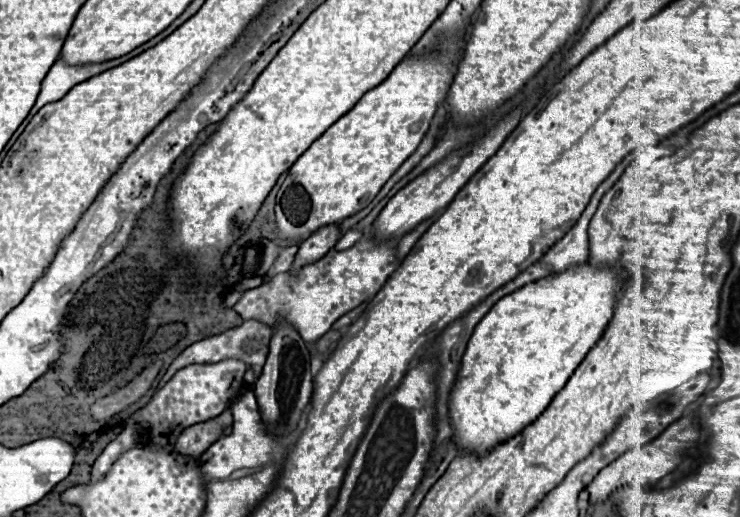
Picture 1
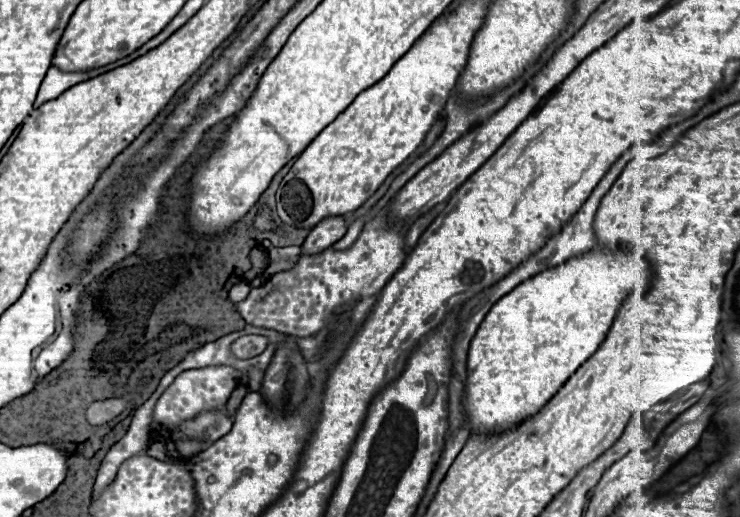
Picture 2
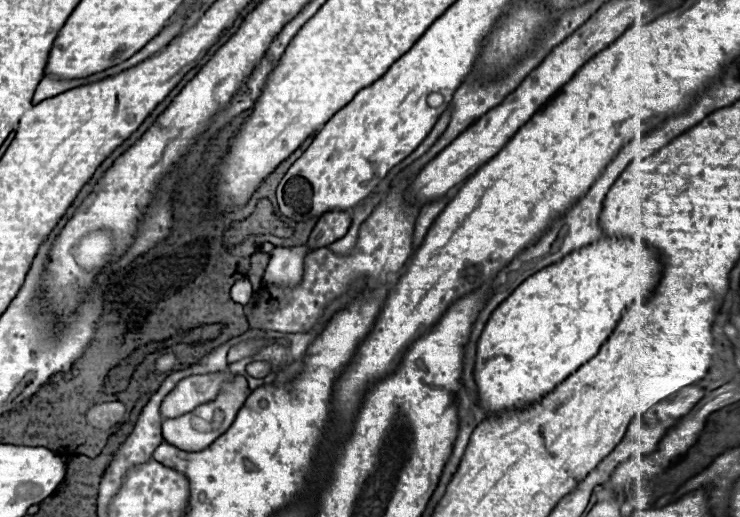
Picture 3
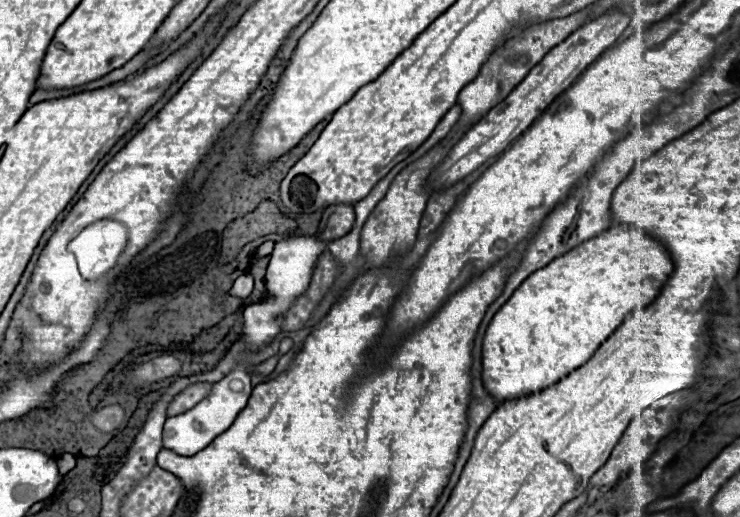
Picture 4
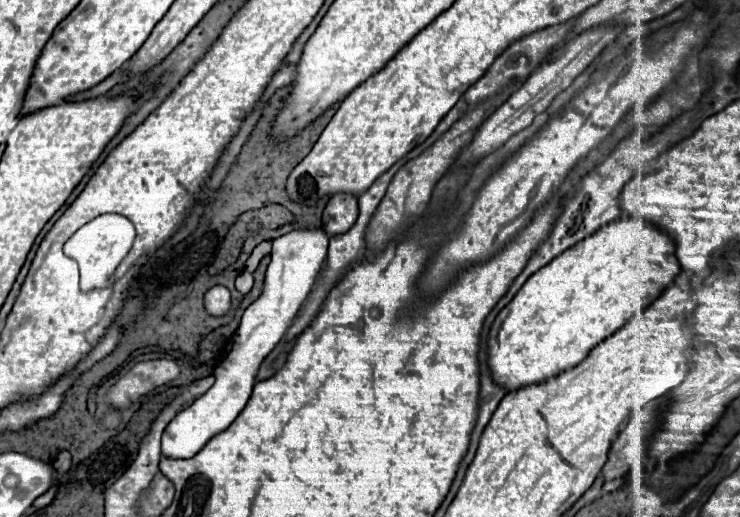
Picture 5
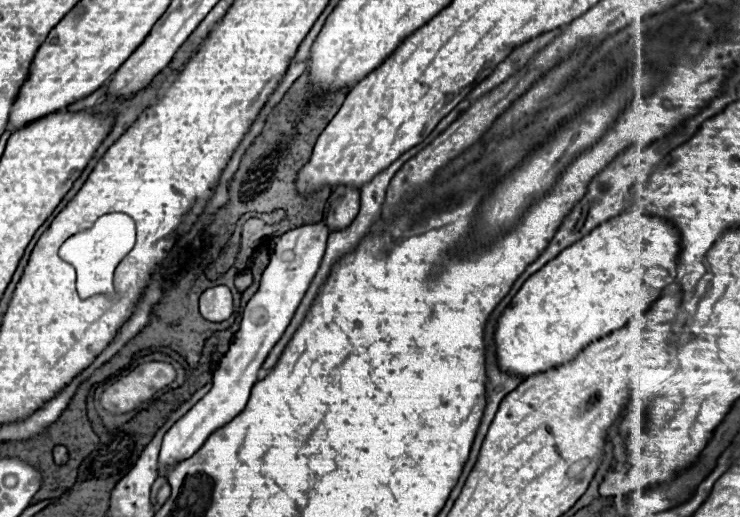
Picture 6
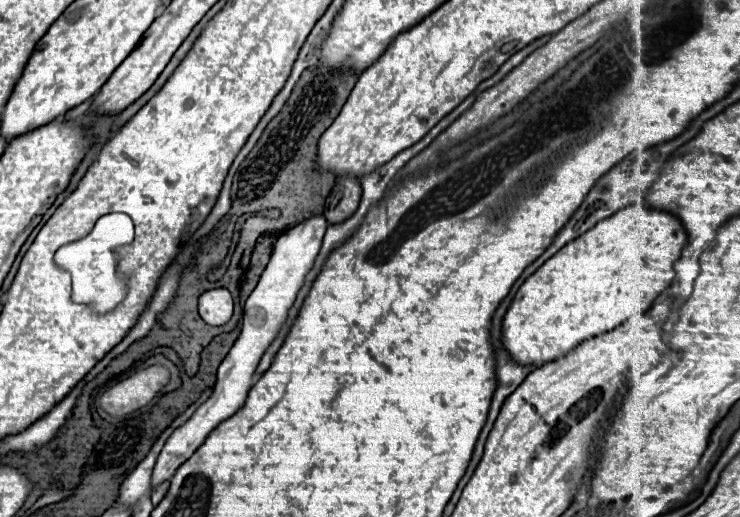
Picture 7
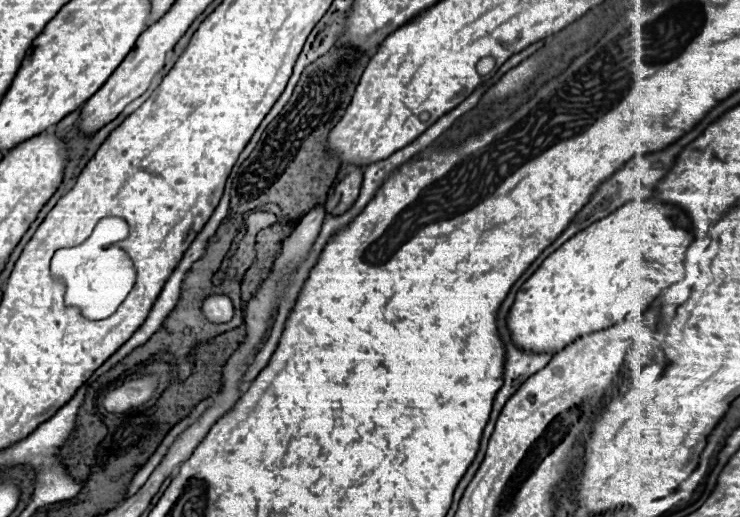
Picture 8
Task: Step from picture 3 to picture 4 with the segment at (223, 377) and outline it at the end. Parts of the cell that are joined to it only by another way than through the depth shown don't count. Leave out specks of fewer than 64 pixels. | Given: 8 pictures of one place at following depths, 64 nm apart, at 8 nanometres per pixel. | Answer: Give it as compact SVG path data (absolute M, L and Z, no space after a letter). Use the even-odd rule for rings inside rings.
M196 382L184 388L180 394L176 394L176 398L172 398L168 406L168 416L182 414L184 410L190 410L192 406L196 406L196 402L208 398L208 394L212 392L212 386L214 384L208 384L208 382Z

